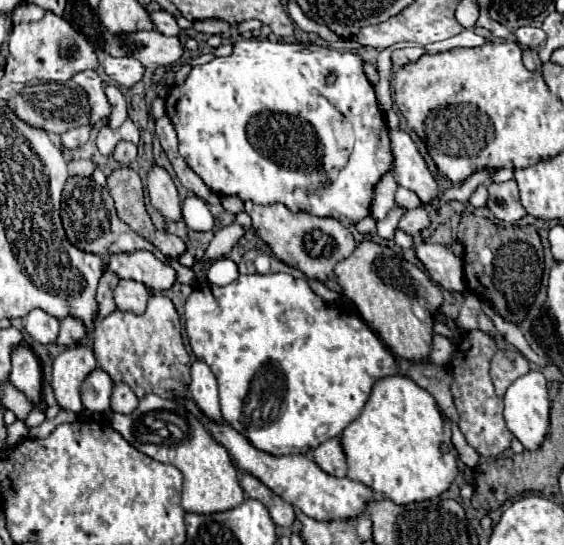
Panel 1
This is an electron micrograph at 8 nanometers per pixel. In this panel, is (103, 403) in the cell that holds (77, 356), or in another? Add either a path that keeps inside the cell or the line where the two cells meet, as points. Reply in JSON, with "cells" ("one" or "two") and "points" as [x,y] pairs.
{"cells":"two","points":[[84,411],[80,395],[80,387],[82,381],[84,381],[84,379],[98,365]]}

